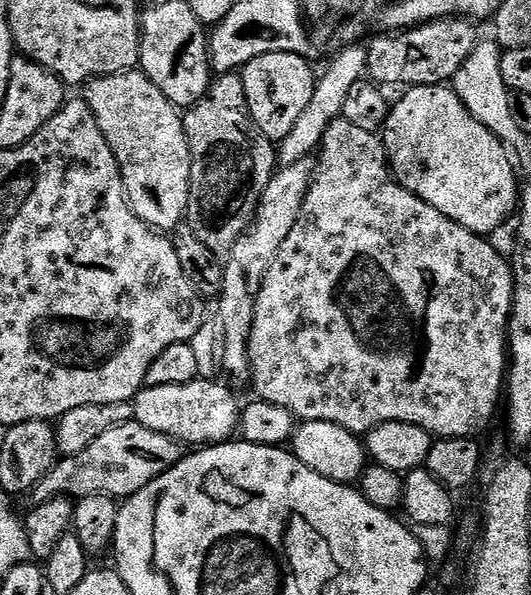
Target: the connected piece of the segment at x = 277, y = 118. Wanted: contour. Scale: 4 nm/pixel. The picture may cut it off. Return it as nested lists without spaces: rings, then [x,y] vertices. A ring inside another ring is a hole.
[[[277,52],[260,54],[240,69],[250,117],[268,139],[281,142],[286,135],[292,134],[292,128],[299,121],[304,108],[308,102],[312,102],[316,72],[310,69],[310,63],[305,56]]]

